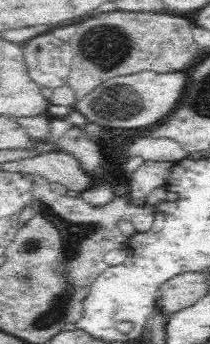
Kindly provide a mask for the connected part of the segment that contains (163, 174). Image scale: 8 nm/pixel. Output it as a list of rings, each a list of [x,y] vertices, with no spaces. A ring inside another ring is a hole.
[[[144,160],[140,166],[137,166],[128,175],[131,183],[131,191],[128,196],[131,198],[131,202],[135,203],[135,206],[143,206],[145,202],[142,202],[142,198],[145,195],[148,195],[155,188],[166,185],[173,164],[171,162]]]

